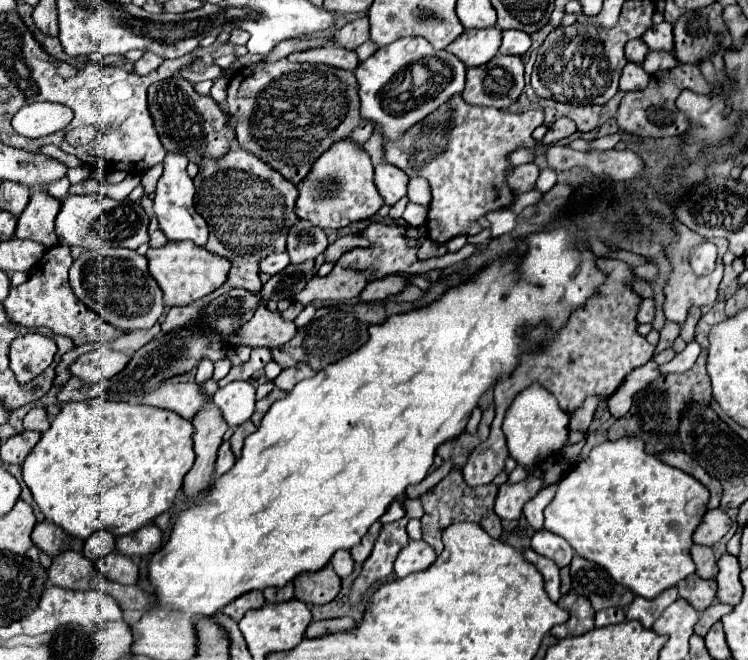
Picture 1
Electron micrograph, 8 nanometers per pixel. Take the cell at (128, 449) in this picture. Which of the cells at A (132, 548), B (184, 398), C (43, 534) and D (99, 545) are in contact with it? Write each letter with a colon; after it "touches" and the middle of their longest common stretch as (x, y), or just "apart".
A: touches (134, 531)
B: touches (165, 409)
C: touches (64, 529)
D: touches (101, 529)

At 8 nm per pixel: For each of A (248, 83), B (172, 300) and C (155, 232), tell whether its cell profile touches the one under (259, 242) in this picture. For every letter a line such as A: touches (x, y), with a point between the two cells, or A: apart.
A: touches (269, 165)
B: touches (215, 289)
C: apart

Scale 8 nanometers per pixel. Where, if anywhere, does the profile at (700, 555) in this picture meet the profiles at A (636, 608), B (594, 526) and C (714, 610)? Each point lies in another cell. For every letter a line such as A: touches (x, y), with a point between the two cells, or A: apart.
A: apart
B: touches (692, 558)
C: apart

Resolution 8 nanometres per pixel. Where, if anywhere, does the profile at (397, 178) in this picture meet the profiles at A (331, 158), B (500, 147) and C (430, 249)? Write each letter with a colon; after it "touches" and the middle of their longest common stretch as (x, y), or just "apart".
A: touches (375, 187)
B: touches (398, 167)
C: apart

